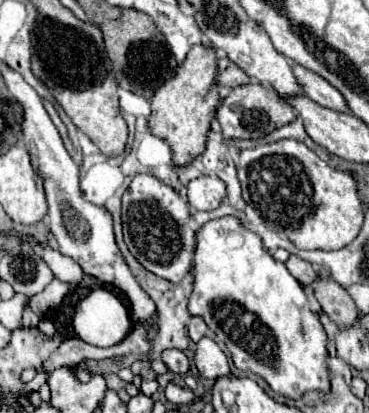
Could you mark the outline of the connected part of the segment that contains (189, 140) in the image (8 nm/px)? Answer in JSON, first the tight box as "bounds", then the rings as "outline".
{"bounds":[148,44,222,166],"outline":[[[202,44],[192,46],[186,60],[180,64],[174,78],[170,78],[152,98],[152,114],[148,118],[150,132],[154,136],[164,138],[174,150],[174,164],[184,166],[194,156],[204,152],[206,136],[210,130],[210,122],[214,118],[216,108],[222,98],[218,94],[218,66],[216,66],[216,50],[206,48]]]}

